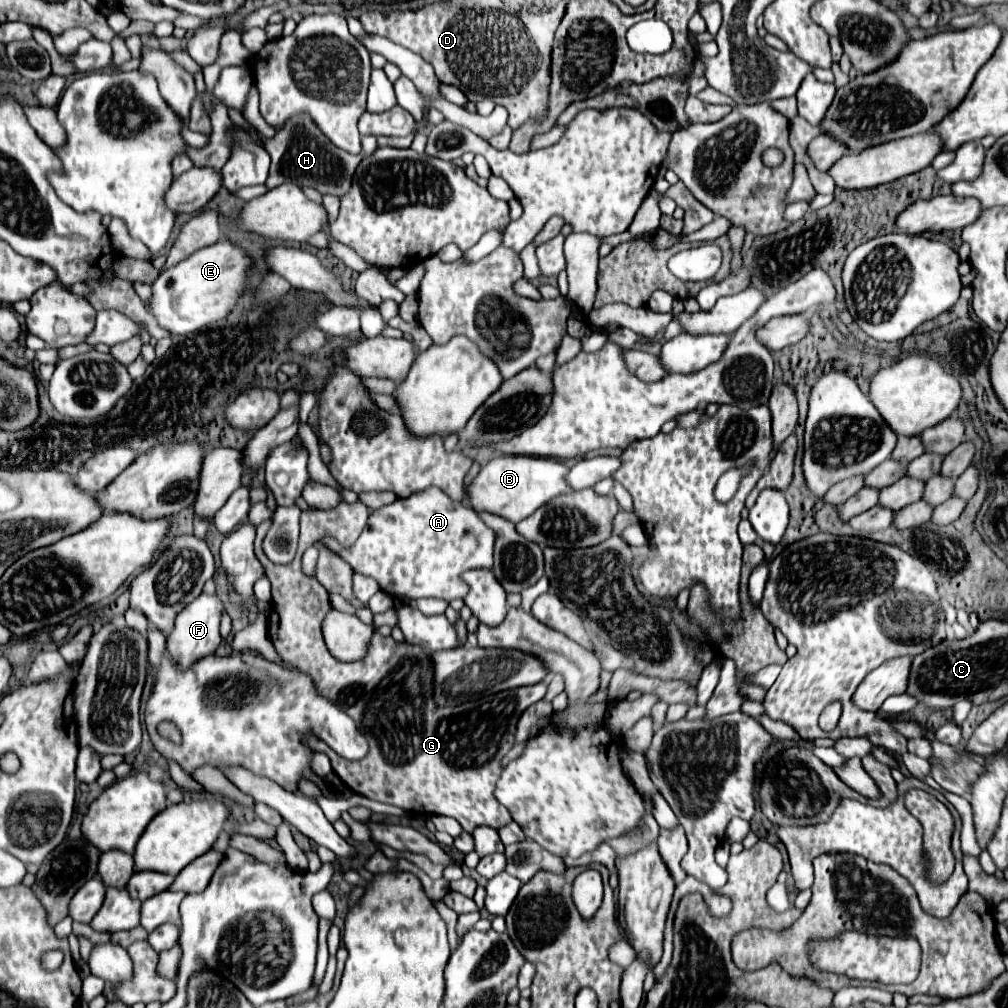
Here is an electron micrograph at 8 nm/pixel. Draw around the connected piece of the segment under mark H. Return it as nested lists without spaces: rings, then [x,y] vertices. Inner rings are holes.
[[[229,111],[229,117],[237,127],[243,127],[251,135],[257,135],[263,149],[271,155],[271,169],[265,181],[267,189],[273,189],[275,185],[283,183],[297,183],[313,187],[321,195],[335,195],[339,199],[349,191],[351,175],[355,175],[355,167],[359,165],[361,155],[351,155],[339,147],[333,147],[333,143],[323,133],[319,133],[315,123],[311,123],[311,117],[307,113],[293,115],[293,119],[287,119],[287,123],[281,129],[277,129],[271,139],[259,135],[259,131],[255,131],[255,127],[247,123],[243,111]],[[333,149],[335,149],[335,171],[333,171]]]

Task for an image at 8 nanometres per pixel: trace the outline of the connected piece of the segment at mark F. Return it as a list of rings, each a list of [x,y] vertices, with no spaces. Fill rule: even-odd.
[[[201,593],[191,605],[187,605],[179,613],[179,619],[175,619],[175,627],[173,627],[171,635],[167,637],[167,647],[165,647],[167,653],[171,655],[171,659],[175,661],[177,671],[187,671],[187,667],[191,667],[191,663],[195,663],[195,659],[203,659],[203,657],[215,653],[215,649],[221,643],[221,635],[219,635],[221,609],[223,609],[223,603],[217,595]]]

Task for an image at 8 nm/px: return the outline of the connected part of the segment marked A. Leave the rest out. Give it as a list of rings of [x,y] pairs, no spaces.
[[[437,487],[417,491],[415,495],[373,511],[367,527],[349,549],[343,549],[333,539],[321,539],[321,543],[335,549],[355,573],[373,577],[387,595],[407,599],[435,597],[447,603],[467,595],[467,585],[461,579],[463,571],[491,569],[493,541],[495,533],[473,509],[449,499]]]

